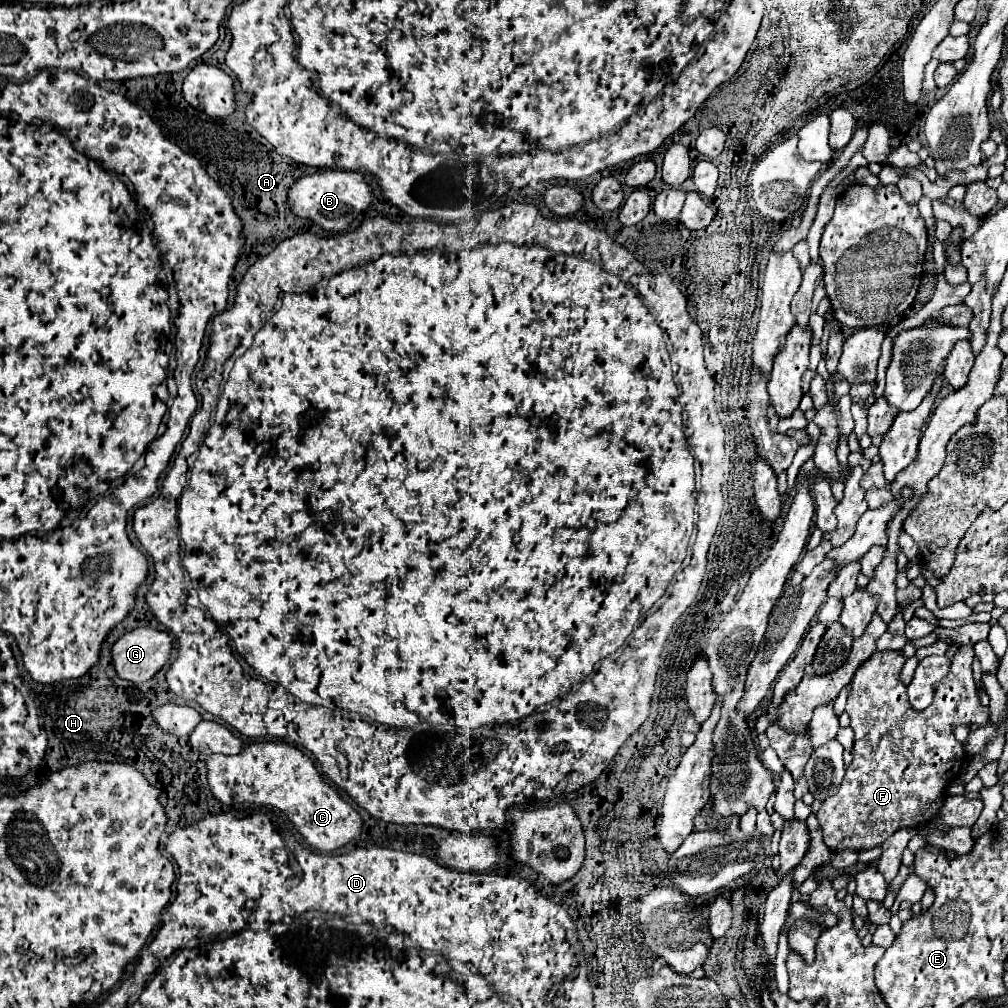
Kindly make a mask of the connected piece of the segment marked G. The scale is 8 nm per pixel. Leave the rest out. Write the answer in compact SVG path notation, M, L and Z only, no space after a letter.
M137 627L123 633L111 647L117 675L133 683L151 679L169 661L171 643L169 633L149 627Z

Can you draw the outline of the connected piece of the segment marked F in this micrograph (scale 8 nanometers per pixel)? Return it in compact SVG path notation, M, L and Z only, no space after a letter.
M961 647L953 661L949 675L935 687L935 699L925 711L915 711L909 705L907 689L897 679L899 671L905 663L901 651L883 651L873 653L853 675L851 693L847 697L847 713L851 717L851 727L855 731L853 745L853 763L849 765L839 791L823 801L817 817L823 829L823 839L829 849L869 849L881 845L889 835L893 835L901 827L917 827L921 823L932 821L937 809L945 801L945 787L949 779L956 779L962 772L961 763L965 759L965 749L951 733L951 725L965 725L967 713L971 713L973 725L985 725L989 721L989 709L981 705L977 697L977 689L973 683L971 663L973 663L973 647Z

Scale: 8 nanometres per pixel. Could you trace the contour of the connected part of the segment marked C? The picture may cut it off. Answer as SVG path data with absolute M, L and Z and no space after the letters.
M259 741L245 745L239 755L209 755L207 769L209 789L217 801L223 805L251 803L281 809L315 851L335 851L361 833L359 813L321 779L313 761L289 743Z

